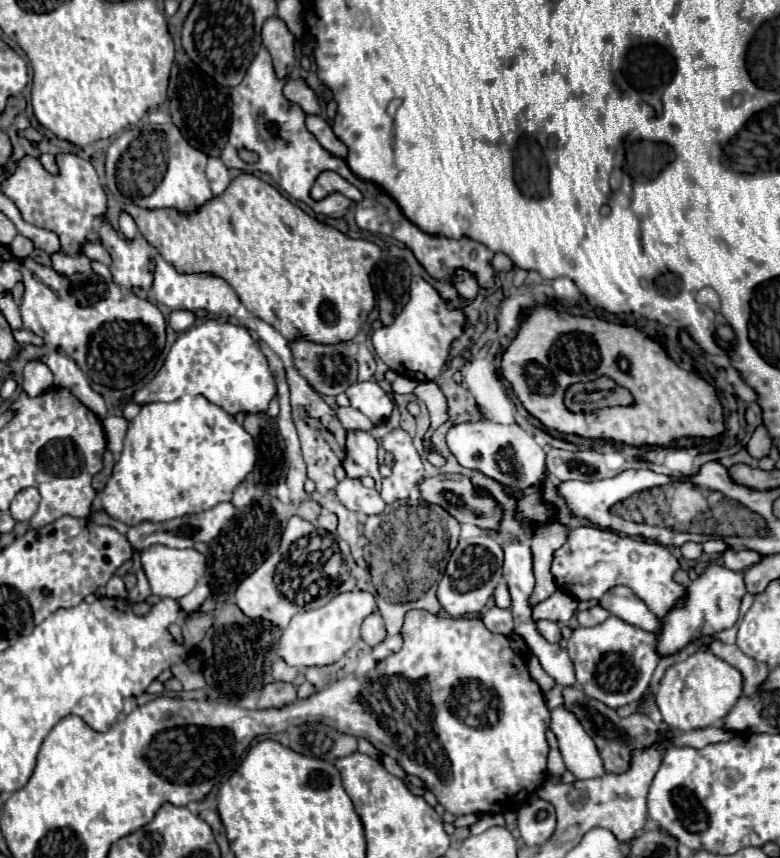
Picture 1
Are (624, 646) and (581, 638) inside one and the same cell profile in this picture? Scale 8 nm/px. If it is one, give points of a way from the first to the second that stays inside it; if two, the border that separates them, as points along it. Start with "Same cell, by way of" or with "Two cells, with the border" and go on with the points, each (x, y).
Same cell, by way of (605, 640)

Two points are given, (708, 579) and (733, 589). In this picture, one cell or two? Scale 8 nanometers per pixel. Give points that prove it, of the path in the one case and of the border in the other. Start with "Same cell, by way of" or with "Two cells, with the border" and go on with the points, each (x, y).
Same cell, by way of (722, 581)

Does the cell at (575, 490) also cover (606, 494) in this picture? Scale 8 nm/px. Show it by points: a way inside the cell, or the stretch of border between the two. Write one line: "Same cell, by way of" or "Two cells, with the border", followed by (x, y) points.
Same cell, by way of (590, 495)

